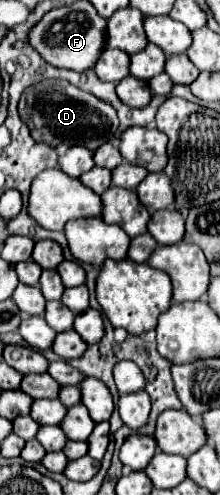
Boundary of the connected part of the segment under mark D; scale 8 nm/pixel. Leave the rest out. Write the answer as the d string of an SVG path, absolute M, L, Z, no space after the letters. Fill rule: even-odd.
M46 79L36 85L30 85L20 97L18 113L22 121L28 125L32 139L52 147L68 143L96 151L98 145L108 143L118 129L118 115L112 109L112 105L70 85L64 79Z

